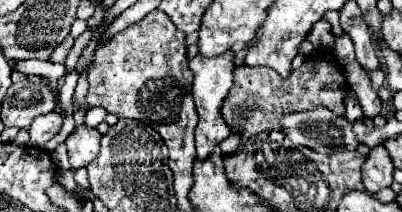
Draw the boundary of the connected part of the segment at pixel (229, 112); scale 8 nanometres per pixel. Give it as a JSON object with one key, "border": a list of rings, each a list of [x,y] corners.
{"border":[[[308,57],[304,65],[292,71],[290,79],[282,79],[278,73],[256,73],[256,67],[236,67],[234,87],[222,105],[222,117],[228,121],[230,129],[242,133],[242,141],[258,135],[266,129],[280,129],[280,119],[286,113],[308,111],[318,105],[332,109],[336,115],[344,115],[344,97],[348,93],[348,83],[340,67],[328,57]]]}

